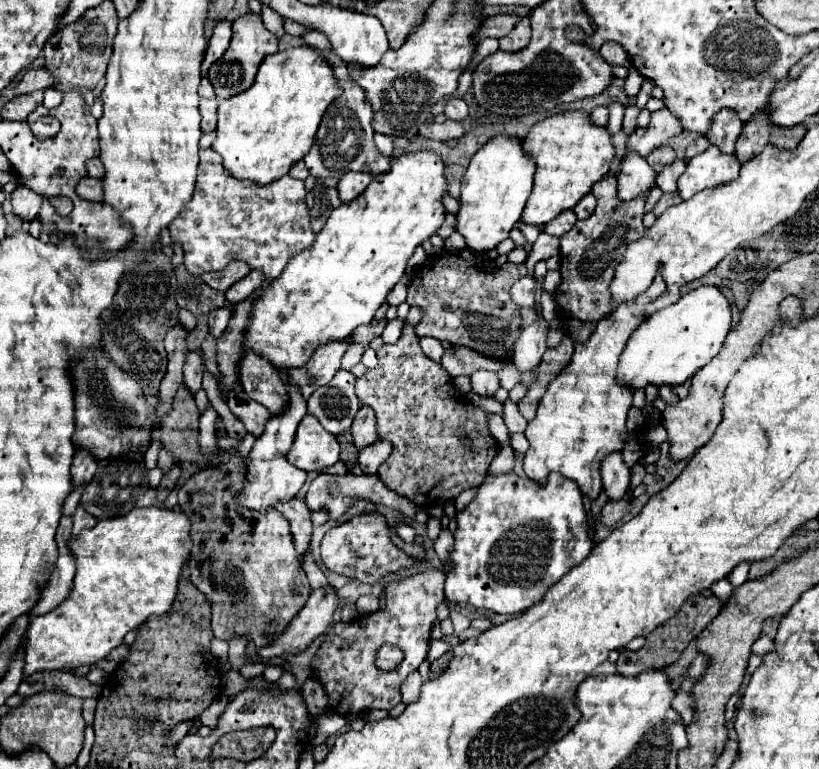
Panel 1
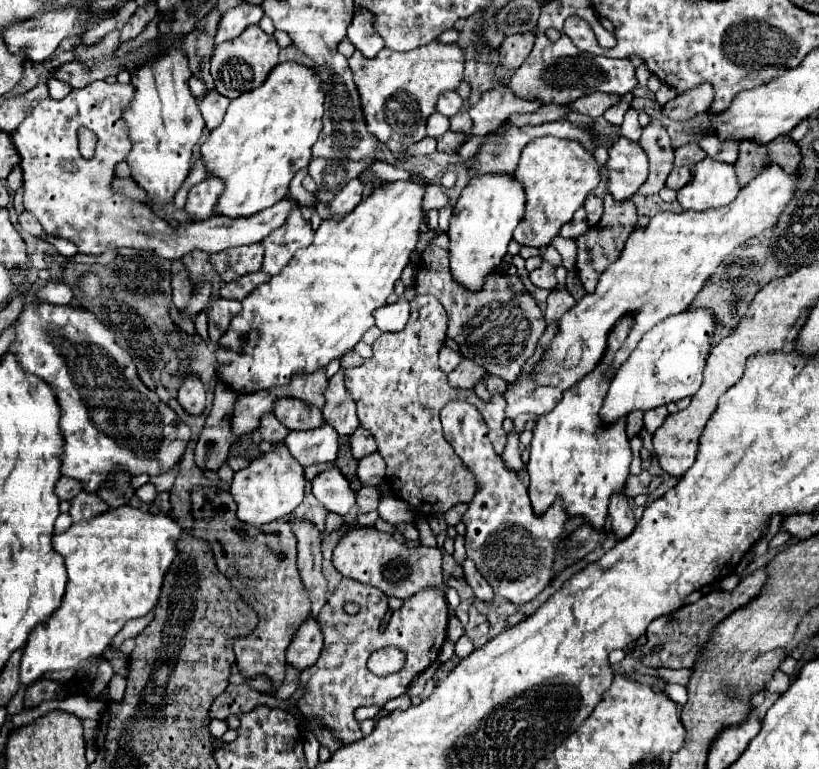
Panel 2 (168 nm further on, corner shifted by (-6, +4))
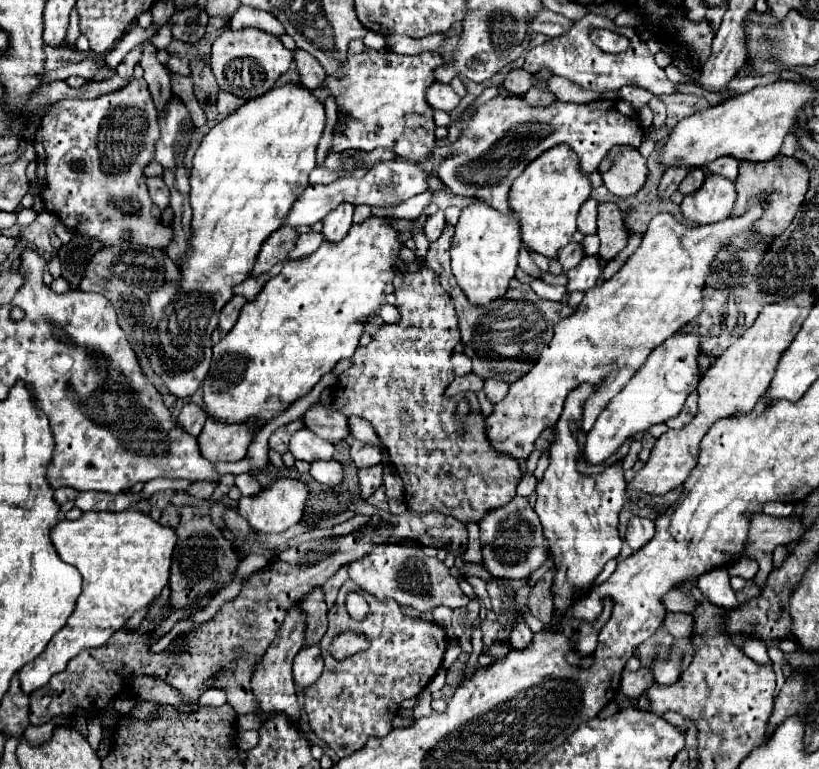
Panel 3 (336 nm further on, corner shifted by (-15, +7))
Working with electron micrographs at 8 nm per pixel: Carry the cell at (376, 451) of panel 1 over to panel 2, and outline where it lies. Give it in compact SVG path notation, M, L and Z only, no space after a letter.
M378 452L362 458L358 462L358 472L356 472L358 480L362 482L362 486L378 486L384 480L384 460Z

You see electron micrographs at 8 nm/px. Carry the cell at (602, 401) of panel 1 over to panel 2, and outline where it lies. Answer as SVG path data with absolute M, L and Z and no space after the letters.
M598 364L592 374L580 380L580 384L564 392L562 400L550 414L538 418L532 438L530 462L526 466L530 474L528 494L538 516L542 516L558 496L564 502L564 512L568 518L582 516L598 532L604 532L610 496L624 490L632 462L626 436L626 418L612 426L602 426L600 422L600 398L610 386L606 370L608 368Z

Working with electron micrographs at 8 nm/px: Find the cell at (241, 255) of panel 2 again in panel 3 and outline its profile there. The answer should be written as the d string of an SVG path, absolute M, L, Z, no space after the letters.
M281 227L277 229L273 235L269 235L265 239L265 243L261 245L261 251L255 259L255 267L251 271L251 275L261 275L267 273L275 263L283 263L289 255L289 251L295 247L297 243L297 231L291 227Z

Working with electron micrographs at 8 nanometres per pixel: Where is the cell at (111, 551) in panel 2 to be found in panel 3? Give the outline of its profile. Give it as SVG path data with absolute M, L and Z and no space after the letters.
M125 509L119 513L83 513L75 521L63 519L53 527L51 541L59 557L75 565L83 575L83 591L67 625L53 635L37 659L21 669L19 679L27 693L43 687L83 649L105 645L133 613L149 607L153 599L161 595L163 587L169 583L169 567L177 537L171 527L153 521L149 515L137 509Z

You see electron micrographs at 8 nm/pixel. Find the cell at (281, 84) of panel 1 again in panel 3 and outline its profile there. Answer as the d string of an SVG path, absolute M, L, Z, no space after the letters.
M285 83L275 85L267 95L249 99L203 137L189 177L193 237L189 239L191 251L181 263L181 285L165 283L165 287L155 289L149 299L153 323L145 333L145 343L149 347L145 353L151 357L153 371L173 395L189 397L205 379L211 363L211 333L217 327L219 311L223 309L223 303L233 297L233 287L249 277L251 263L255 261L261 243L281 227L291 203L309 185L307 177L317 165L317 143L323 135L325 121L323 103L303 83Z

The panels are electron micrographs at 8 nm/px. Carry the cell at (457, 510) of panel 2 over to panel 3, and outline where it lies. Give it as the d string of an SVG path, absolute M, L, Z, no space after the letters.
M475 521L465 523L465 529L469 533L469 545L467 545L467 553L465 553L465 561L471 563L481 563L481 543L479 543L479 527Z

